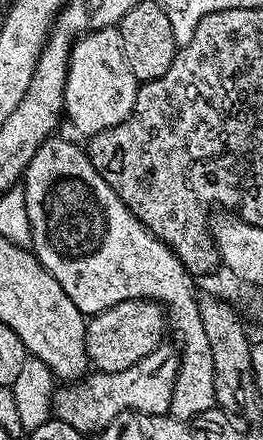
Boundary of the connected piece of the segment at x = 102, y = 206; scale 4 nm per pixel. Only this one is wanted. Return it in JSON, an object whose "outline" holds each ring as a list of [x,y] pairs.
{"outline":[[[52,135],[45,143],[41,143],[41,147],[37,147],[37,155],[33,155],[33,159],[29,163],[27,172],[21,182],[21,188],[25,195],[25,211],[29,215],[29,227],[32,229],[32,241],[30,248],[33,250],[35,258],[43,264],[45,271],[49,271],[49,275],[53,275],[53,279],[57,279],[57,283],[61,283],[61,291],[65,291],[65,295],[69,295],[69,299],[73,299],[73,303],[85,315],[94,315],[105,311],[109,307],[113,307],[122,301],[129,299],[141,299],[142,301],[158,301],[165,310],[166,320],[175,328],[174,340],[181,346],[181,360],[179,362],[179,374],[175,380],[175,390],[173,391],[173,399],[171,400],[171,413],[179,419],[191,419],[187,417],[195,417],[198,413],[203,413],[207,408],[215,405],[215,392],[213,391],[213,351],[209,347],[209,335],[205,335],[205,323],[201,319],[201,311],[199,310],[200,298],[195,297],[195,285],[193,275],[181,263],[181,259],[177,259],[177,255],[166,245],[161,239],[157,239],[141,222],[135,218],[133,211],[129,211],[129,207],[125,207],[125,203],[121,203],[121,199],[117,195],[117,191],[113,191],[113,187],[109,187],[109,183],[105,183],[105,179],[101,179],[101,175],[97,171],[97,167],[93,167],[93,163],[88,159],[86,152],[82,148],[79,149],[71,141],[66,141],[60,135]]]}

